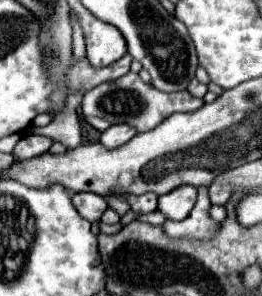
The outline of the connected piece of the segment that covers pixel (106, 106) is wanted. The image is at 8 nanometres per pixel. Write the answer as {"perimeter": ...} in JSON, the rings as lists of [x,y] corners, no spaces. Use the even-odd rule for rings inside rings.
{"perimeter":[[[128,72],[118,80],[104,82],[100,86],[92,88],[90,92],[86,92],[84,100],[82,100],[82,116],[92,128],[96,128],[100,132],[102,132],[102,128],[108,128],[108,126],[120,124],[120,122],[122,124],[132,124],[138,132],[146,132],[146,130],[156,128],[170,114],[174,114],[174,112],[194,112],[202,104],[204,104],[204,100],[194,98],[188,90],[160,92],[154,86],[144,84],[138,74]],[[88,110],[96,110],[96,112],[88,114]]]}

